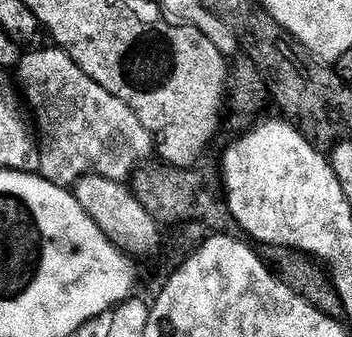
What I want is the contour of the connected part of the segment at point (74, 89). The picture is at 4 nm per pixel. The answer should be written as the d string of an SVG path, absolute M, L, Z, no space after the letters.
M59 48L51 49L36 50L33 54L25 53L18 67L19 89L25 99L28 97L28 102L36 113L36 126L40 129L40 136L38 132L40 177L54 183L55 186L65 188L74 187L80 178L88 174L108 177L118 182L131 179L137 166L153 157L154 139L151 132L141 124L140 117L126 103L106 92L106 88L102 88L94 80L90 80L90 76L86 76L86 72L82 72L78 64L74 64L74 60L66 51Z

